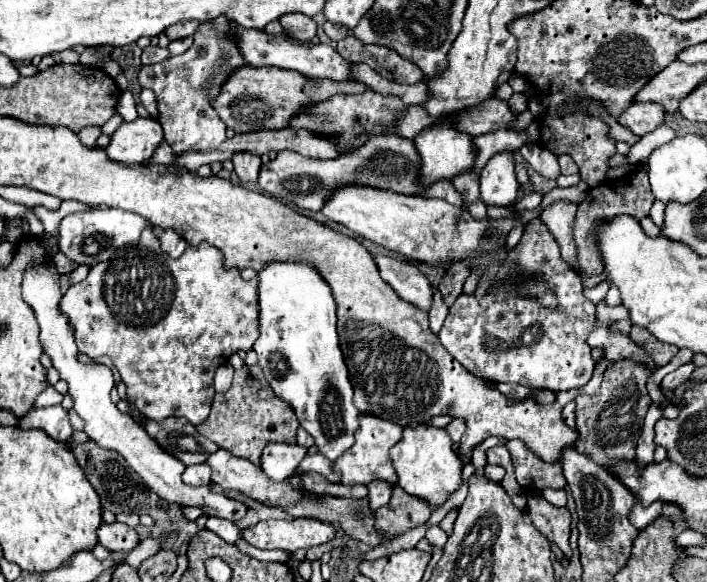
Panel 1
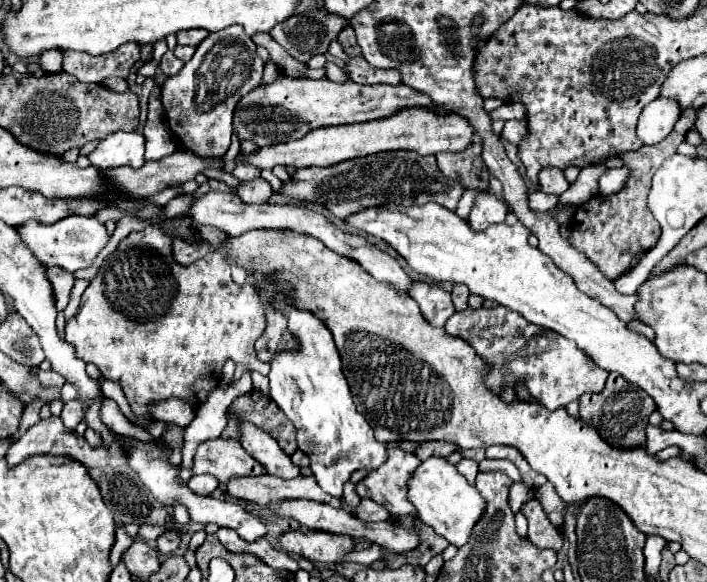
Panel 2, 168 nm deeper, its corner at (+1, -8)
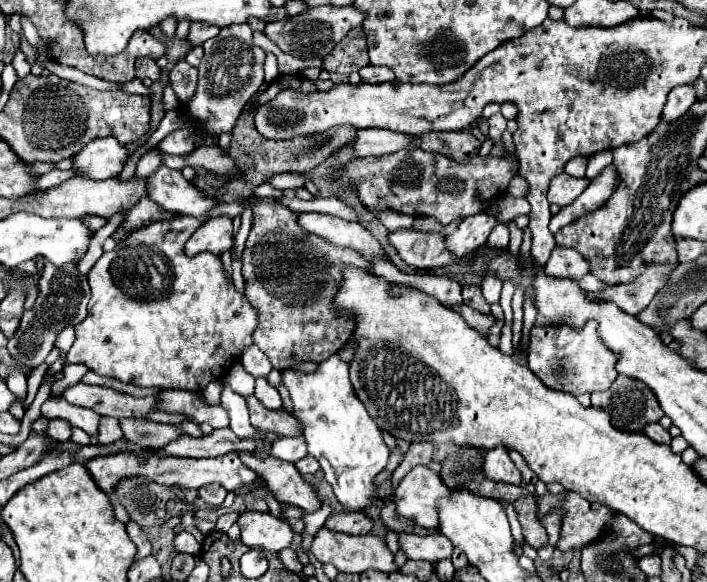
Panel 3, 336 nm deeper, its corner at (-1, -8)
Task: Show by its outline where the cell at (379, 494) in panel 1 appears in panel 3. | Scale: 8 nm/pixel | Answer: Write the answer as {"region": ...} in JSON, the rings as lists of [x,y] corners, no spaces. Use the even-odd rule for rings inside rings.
{"region":[[[335,513],[325,521],[323,527],[347,535],[367,535],[373,527],[373,521],[365,513]]]}

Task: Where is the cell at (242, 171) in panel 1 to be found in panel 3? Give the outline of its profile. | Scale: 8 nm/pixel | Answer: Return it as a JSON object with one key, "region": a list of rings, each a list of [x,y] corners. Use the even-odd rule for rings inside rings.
{"region":[[[257,199],[253,215],[253,229],[241,259],[245,297],[259,315],[253,343],[271,359],[273,369],[279,371],[299,361],[325,361],[349,343],[355,331],[355,321],[351,317],[339,317],[333,303],[339,281],[343,281],[343,269],[351,265],[371,271],[371,263],[363,261],[355,249],[335,247],[323,241],[323,237],[305,231],[295,221],[297,213],[279,205],[275,199]]]}

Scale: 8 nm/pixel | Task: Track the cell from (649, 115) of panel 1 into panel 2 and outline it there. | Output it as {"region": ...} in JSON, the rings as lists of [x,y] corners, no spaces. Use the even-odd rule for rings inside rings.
{"region":[[[657,97],[641,111],[641,117],[637,121],[637,137],[645,145],[657,145],[671,133],[679,115],[681,109],[677,101],[667,97]]]}

